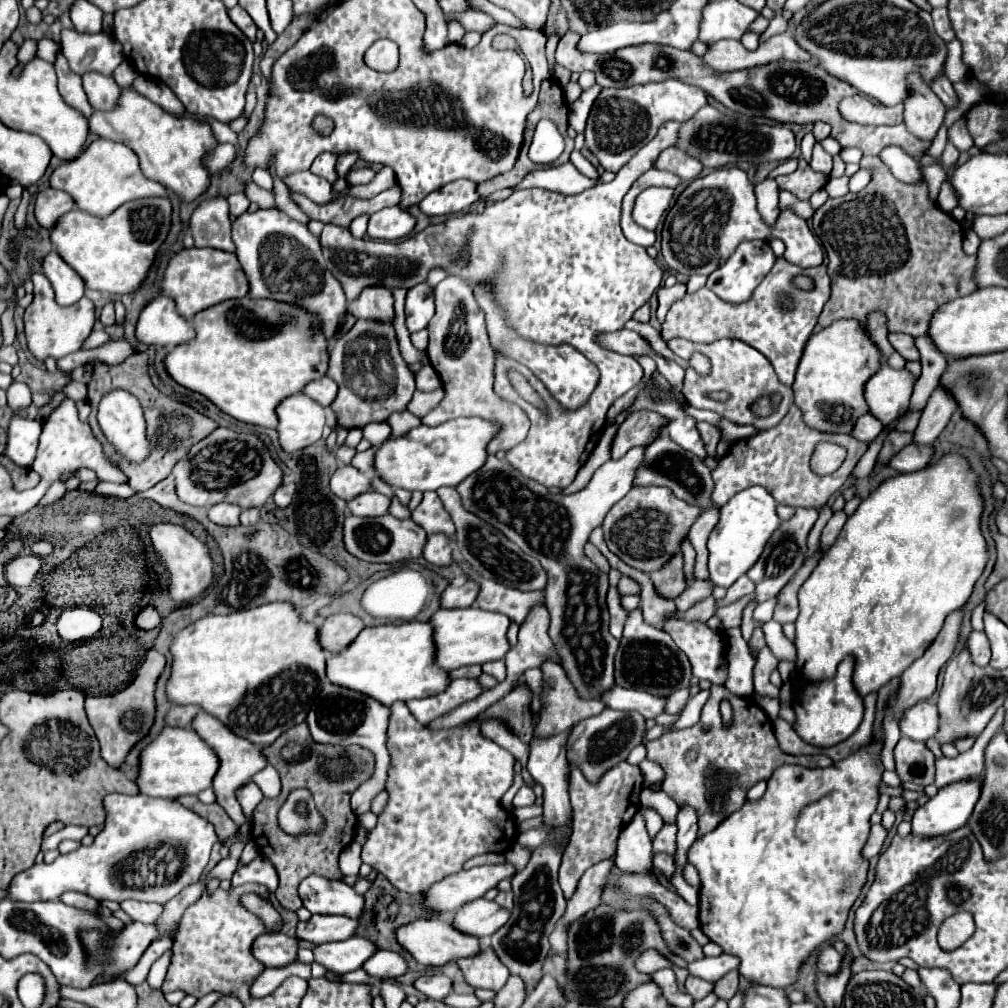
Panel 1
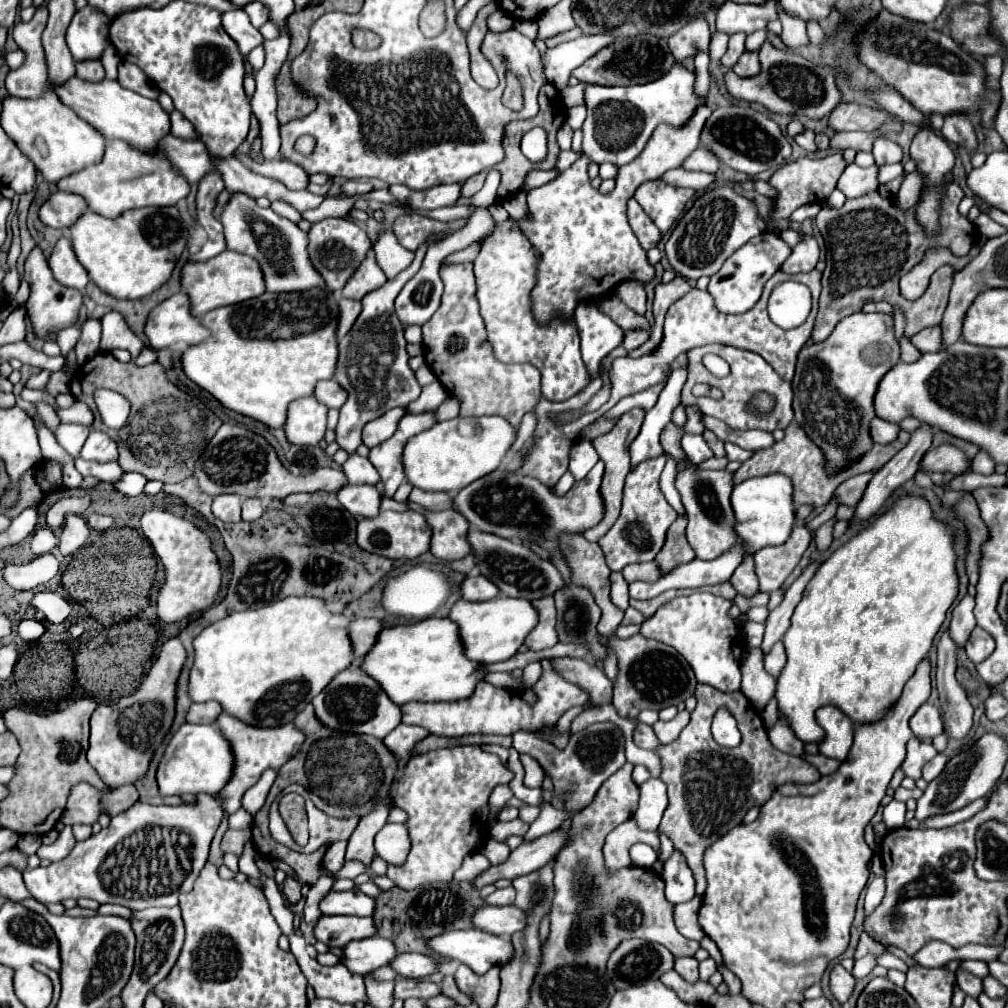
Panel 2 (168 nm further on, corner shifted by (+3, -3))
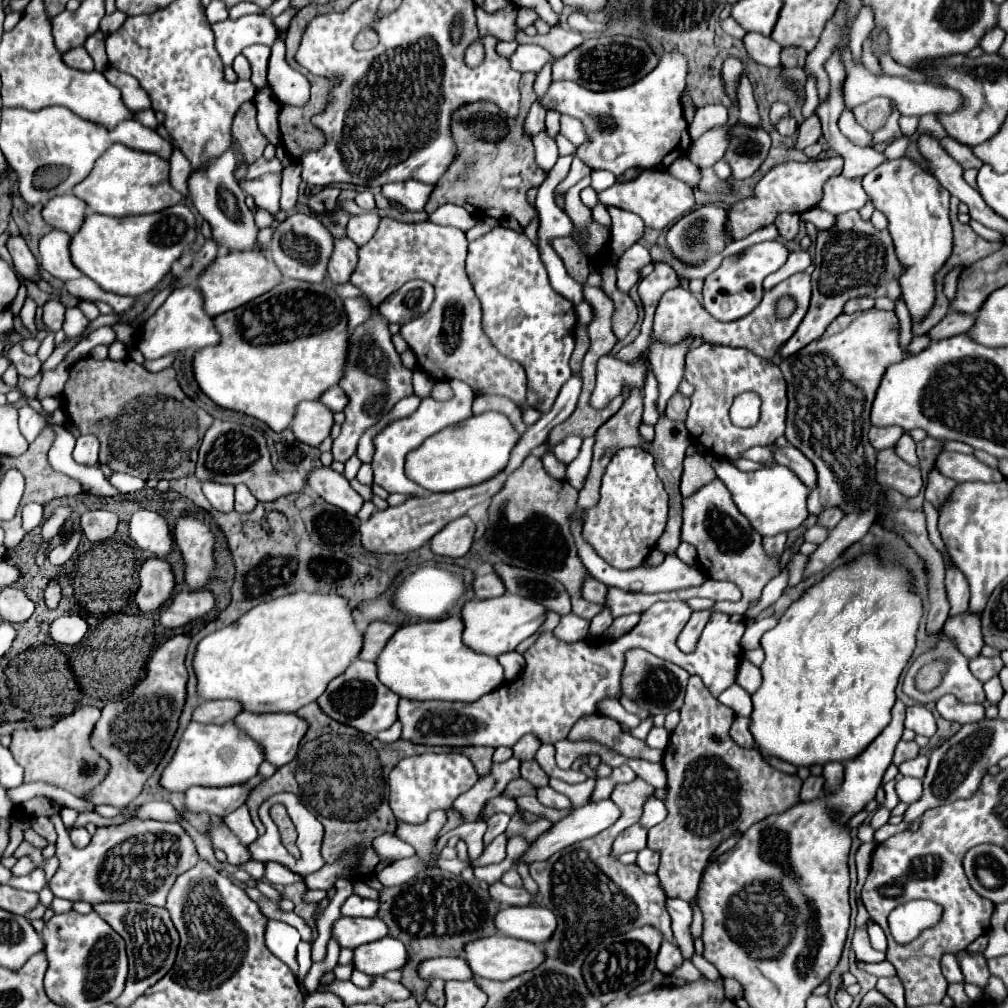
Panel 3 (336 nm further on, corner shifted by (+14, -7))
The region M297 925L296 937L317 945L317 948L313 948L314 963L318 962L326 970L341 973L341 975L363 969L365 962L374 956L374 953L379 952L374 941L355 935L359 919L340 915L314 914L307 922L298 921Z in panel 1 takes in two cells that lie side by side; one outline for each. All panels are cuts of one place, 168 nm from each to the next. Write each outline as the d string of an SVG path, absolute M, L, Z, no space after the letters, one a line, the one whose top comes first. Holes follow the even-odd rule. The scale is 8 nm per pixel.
M314 914L307 922L298 921L296 937L316 945L349 940L355 935L359 919L340 915Z
M356 935L349 940L329 942L313 948L314 963L318 962L326 970L341 975L363 969L365 962L378 952L378 946L374 941Z

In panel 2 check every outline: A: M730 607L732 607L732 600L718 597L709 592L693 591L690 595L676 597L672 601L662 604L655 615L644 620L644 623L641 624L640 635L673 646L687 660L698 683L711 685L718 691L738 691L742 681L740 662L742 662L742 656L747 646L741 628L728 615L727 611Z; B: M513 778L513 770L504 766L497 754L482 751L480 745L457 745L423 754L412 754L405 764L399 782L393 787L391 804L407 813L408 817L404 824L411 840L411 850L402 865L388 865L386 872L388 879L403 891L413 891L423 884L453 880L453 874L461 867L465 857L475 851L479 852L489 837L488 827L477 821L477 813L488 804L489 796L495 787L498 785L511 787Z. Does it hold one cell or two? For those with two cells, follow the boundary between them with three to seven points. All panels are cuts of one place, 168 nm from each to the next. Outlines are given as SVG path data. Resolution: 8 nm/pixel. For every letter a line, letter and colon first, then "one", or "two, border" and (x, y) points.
A: one
B: one

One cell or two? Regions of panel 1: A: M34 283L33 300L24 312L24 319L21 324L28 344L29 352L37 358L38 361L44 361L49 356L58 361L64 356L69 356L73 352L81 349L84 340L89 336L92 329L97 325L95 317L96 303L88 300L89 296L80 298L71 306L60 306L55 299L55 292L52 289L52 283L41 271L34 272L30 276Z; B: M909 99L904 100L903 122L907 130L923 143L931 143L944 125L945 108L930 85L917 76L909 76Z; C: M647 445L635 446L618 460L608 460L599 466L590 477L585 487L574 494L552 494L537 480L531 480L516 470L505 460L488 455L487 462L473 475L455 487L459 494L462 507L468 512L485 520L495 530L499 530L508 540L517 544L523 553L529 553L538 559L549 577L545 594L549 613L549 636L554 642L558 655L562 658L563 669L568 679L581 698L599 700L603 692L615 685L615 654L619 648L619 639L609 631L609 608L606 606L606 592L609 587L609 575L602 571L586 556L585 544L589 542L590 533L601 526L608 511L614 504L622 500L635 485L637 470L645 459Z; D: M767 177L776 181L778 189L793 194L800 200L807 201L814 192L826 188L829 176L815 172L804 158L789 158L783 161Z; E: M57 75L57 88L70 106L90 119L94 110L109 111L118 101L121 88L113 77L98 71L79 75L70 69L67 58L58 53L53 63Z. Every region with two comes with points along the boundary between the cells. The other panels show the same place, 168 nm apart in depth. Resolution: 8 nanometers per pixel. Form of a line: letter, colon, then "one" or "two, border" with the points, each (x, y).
A: one
B: one
C: one
D: two, border (799, 159), (796, 169), (790, 173), (780, 174), (774, 179)
E: two, border (81, 75), (80, 81), (83, 91), (89, 104), (94, 109)

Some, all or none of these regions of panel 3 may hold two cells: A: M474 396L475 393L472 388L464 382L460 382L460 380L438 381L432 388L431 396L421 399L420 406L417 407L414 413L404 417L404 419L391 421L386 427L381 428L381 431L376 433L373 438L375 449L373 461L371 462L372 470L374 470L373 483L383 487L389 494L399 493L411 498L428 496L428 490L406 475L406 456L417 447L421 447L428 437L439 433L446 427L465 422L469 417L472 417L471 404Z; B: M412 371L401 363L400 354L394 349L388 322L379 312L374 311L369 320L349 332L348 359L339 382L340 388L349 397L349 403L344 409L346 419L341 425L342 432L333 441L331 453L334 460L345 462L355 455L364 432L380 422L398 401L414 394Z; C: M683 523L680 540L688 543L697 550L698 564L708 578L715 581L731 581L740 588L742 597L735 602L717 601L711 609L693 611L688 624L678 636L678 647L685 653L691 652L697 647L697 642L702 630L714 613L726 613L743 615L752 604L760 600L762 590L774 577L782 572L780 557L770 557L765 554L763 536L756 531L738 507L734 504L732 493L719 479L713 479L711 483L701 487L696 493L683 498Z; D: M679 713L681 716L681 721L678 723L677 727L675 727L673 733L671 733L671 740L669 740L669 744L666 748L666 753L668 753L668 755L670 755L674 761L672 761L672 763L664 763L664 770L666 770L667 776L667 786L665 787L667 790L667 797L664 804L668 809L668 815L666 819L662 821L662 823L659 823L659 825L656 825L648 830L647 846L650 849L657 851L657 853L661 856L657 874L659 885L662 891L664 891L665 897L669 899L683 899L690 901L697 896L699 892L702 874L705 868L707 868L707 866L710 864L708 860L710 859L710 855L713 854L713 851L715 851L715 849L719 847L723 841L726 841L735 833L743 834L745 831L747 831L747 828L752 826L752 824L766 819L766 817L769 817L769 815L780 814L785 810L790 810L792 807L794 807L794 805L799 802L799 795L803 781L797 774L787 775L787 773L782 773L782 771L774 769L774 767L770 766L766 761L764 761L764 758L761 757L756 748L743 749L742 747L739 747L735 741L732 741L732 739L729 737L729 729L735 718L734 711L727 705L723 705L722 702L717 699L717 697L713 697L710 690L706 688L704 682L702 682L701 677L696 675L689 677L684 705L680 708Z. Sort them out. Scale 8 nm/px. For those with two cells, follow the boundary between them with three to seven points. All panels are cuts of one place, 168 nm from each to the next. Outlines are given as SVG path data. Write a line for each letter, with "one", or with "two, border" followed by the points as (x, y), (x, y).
A: two, border (449, 382), (453, 392), (449, 398), (438, 400), (430, 396)
B: one
C: one
D: one

